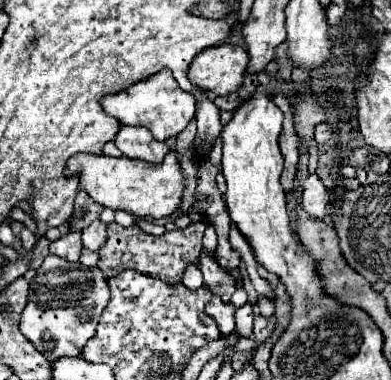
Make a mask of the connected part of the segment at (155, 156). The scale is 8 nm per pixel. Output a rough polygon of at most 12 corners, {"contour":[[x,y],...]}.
{"contour":[[122,126],[114,142],[126,158],[160,164],[172,150],[146,128]]}

